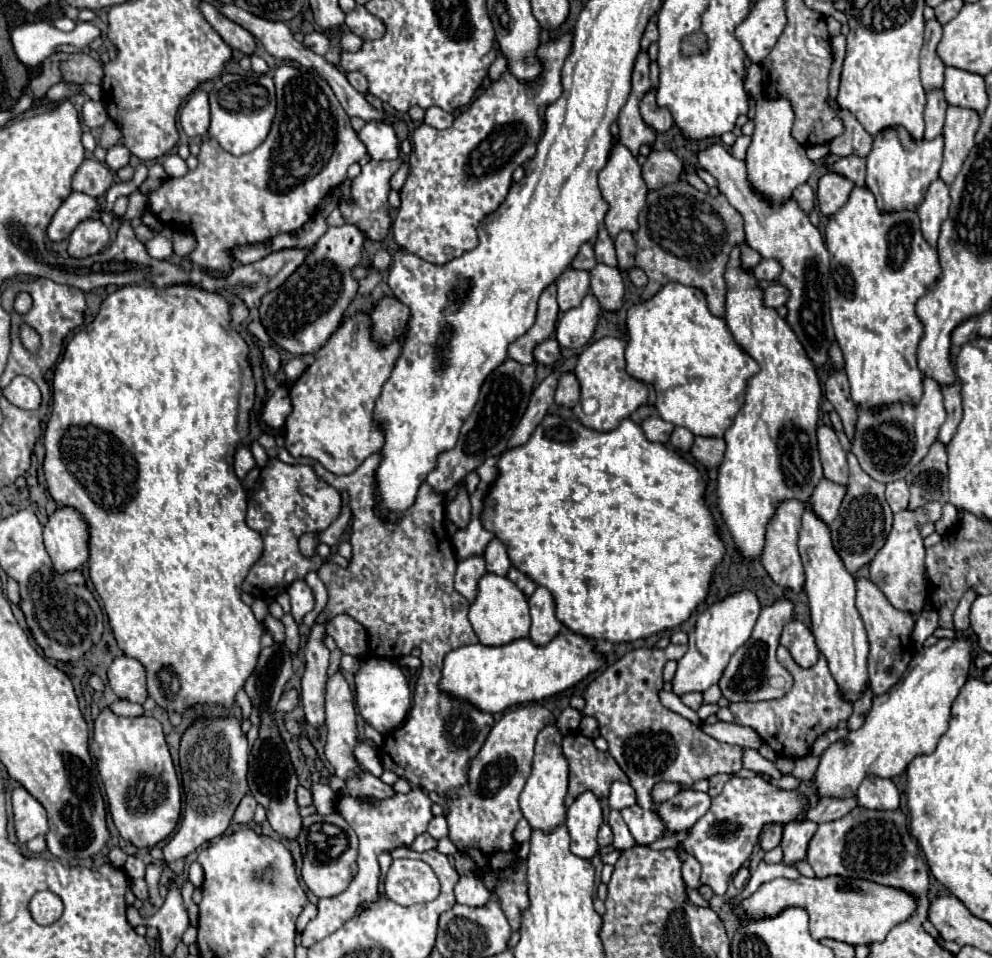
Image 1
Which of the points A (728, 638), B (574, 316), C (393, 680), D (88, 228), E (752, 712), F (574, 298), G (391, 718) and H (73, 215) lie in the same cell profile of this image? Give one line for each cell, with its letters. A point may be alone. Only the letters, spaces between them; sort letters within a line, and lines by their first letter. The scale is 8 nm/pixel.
A
B
C G
D
E
F
H

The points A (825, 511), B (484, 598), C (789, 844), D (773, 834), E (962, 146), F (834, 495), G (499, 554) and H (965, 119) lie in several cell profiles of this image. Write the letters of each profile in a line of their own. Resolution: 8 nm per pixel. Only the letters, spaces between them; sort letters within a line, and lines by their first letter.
A F
B
C
D
E H
G

